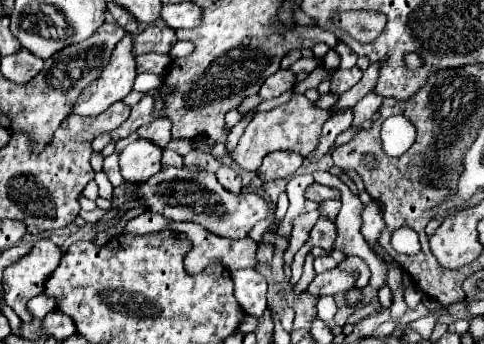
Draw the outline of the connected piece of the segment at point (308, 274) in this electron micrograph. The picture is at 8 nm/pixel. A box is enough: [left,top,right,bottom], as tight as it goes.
[294,253,316,292]

